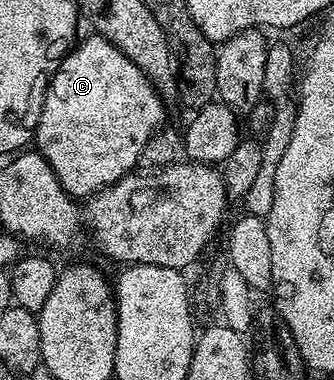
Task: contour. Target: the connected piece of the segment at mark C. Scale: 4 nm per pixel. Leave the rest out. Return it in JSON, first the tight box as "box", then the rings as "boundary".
{"box":[34,35,164,199],"boundary":[[[88,35],[83,41],[84,38],[60,61],[55,73],[47,78],[38,105],[40,118],[34,134],[35,148],[46,159],[64,191],[76,199],[87,198],[122,179],[125,172],[139,162],[146,143],[156,136],[164,121],[164,101],[154,90],[148,89],[154,85],[153,78],[146,76],[105,37]]]}

